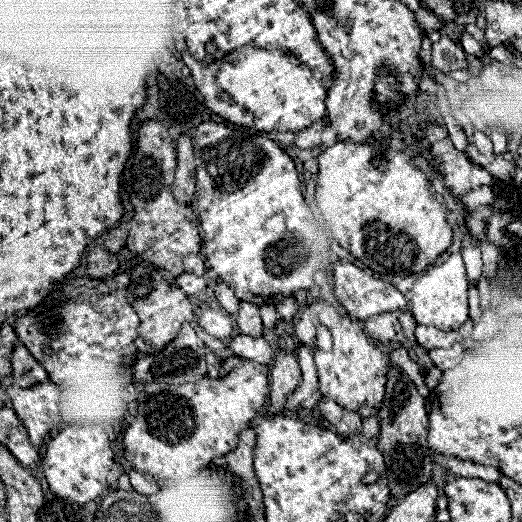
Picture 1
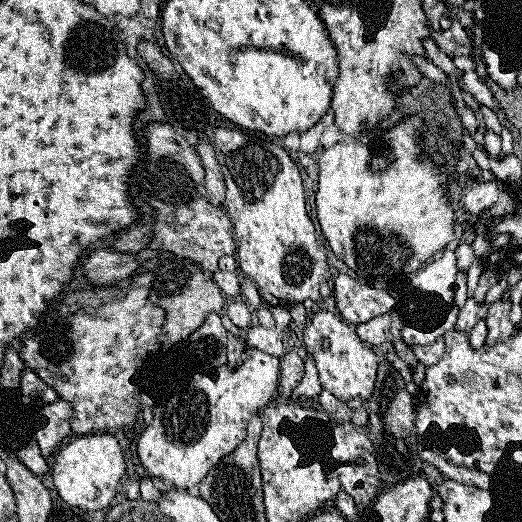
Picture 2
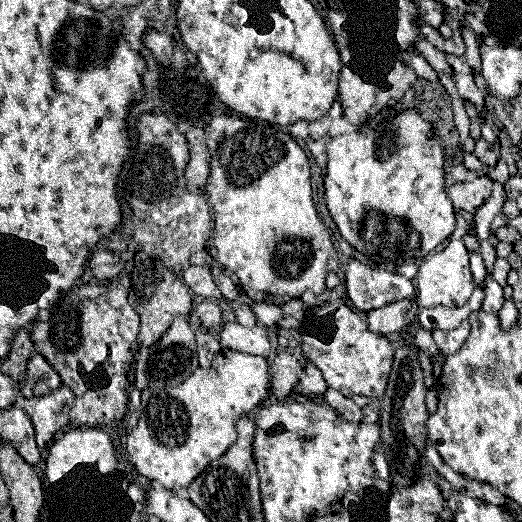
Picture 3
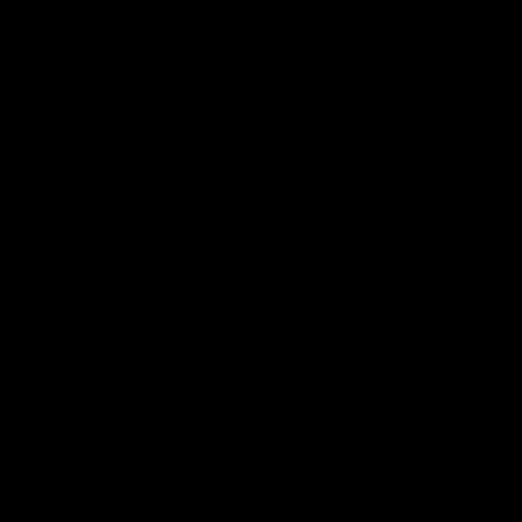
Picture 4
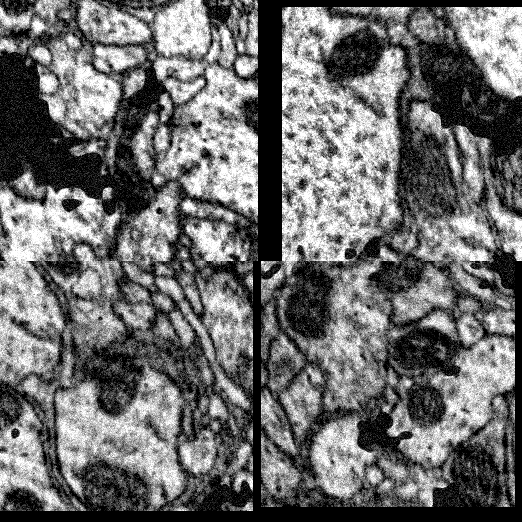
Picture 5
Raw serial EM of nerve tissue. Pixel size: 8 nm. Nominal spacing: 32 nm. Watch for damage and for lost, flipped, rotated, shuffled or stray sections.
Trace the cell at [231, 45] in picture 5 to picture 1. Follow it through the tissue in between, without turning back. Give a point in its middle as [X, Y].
[486, 328]

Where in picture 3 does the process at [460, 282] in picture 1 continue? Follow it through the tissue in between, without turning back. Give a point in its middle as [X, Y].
[445, 278]

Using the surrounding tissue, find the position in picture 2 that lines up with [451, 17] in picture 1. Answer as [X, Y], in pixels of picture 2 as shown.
[462, 3]

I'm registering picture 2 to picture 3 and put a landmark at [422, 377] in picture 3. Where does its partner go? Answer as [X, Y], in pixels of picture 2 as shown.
[404, 384]

